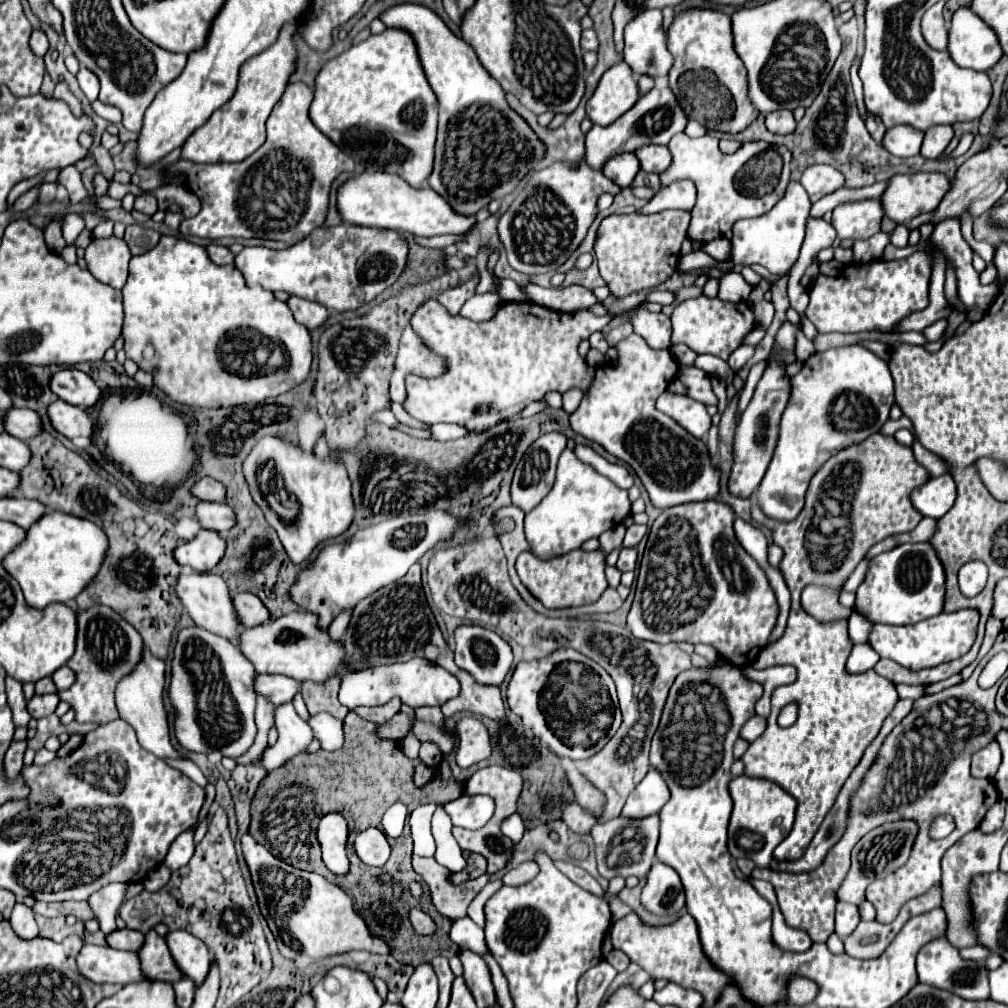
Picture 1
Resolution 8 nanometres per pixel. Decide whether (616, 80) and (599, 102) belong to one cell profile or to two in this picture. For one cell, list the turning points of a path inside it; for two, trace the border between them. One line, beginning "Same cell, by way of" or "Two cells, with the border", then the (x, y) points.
Same cell, by way of (605, 89)

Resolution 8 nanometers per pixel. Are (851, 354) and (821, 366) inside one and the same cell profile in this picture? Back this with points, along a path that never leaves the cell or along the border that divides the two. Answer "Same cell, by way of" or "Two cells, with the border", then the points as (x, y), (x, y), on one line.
Same cell, by way of (837, 367)

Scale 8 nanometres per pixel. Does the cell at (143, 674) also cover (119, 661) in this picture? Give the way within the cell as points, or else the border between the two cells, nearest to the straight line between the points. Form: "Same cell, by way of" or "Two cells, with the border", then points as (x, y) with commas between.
Two cells, with the border (119, 718), (115, 702), (116, 685), (122, 677), (128, 676), (128, 673), (135, 669), (135, 666), (144, 654), (145, 648)

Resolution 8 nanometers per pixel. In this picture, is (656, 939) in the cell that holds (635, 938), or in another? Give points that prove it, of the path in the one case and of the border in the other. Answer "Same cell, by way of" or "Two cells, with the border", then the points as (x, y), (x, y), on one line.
Same cell, by way of (649, 943)

